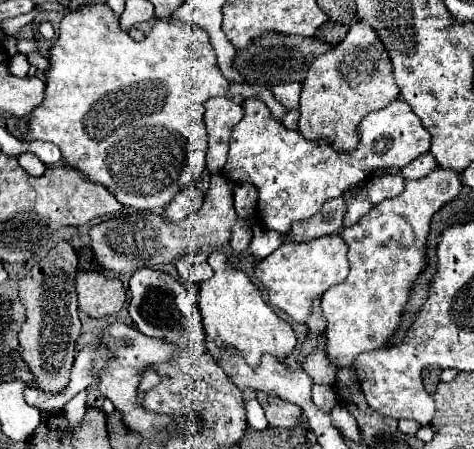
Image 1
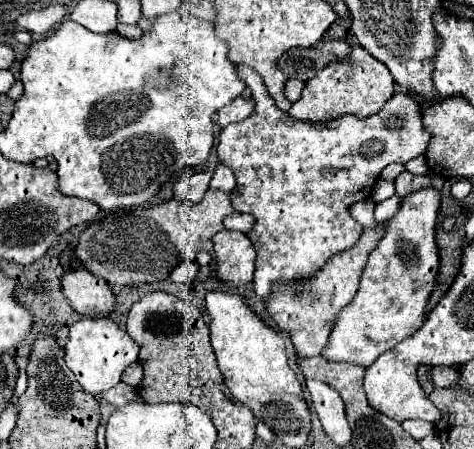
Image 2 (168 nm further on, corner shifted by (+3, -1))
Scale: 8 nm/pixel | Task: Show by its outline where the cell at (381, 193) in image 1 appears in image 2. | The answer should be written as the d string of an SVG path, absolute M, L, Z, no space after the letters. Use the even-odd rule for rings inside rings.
M403 171L395 179L395 185L397 185L397 195L399 197L407 197L409 193L415 193L419 189L431 187L431 177L429 175L413 175L409 171Z

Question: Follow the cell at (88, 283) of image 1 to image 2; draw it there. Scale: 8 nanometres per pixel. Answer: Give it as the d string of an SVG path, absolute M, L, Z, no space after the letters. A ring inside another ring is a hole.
M87 269L67 271L61 277L61 291L69 305L85 317L109 315L115 305L115 295L111 293L109 285L91 275Z

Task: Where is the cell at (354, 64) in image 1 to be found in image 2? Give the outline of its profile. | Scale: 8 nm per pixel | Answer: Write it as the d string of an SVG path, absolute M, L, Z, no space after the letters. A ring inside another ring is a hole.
M355 45L351 59L327 65L321 73L317 73L313 79L305 83L301 99L291 105L289 115L311 123L331 121L341 115L367 117L371 113L377 113L393 93L395 93L395 81L389 69L381 61L371 57L363 47Z

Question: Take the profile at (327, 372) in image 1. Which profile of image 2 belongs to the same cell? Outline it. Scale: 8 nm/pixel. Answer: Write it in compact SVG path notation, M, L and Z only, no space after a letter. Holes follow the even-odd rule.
M379 223L373 229L365 229L359 241L351 249L345 249L343 253L331 257L323 265L323 269L319 269L313 277L305 281L289 281L289 283L273 285L273 293L265 301L267 311L281 329L287 329L299 357L315 357L327 345L327 337L333 329L333 321L337 313L343 309L343 305L349 305L349 301L355 297L359 289L361 271L367 265L367 257L377 247L383 233L385 233L383 223Z

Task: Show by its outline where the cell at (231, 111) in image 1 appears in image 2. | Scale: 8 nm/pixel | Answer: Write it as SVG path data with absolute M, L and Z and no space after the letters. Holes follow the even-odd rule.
M237 97L233 103L225 105L223 109L217 111L217 123L221 127L229 125L229 123L237 123L237 121L243 121L247 119L255 109L255 103L251 99L243 99L243 97Z

